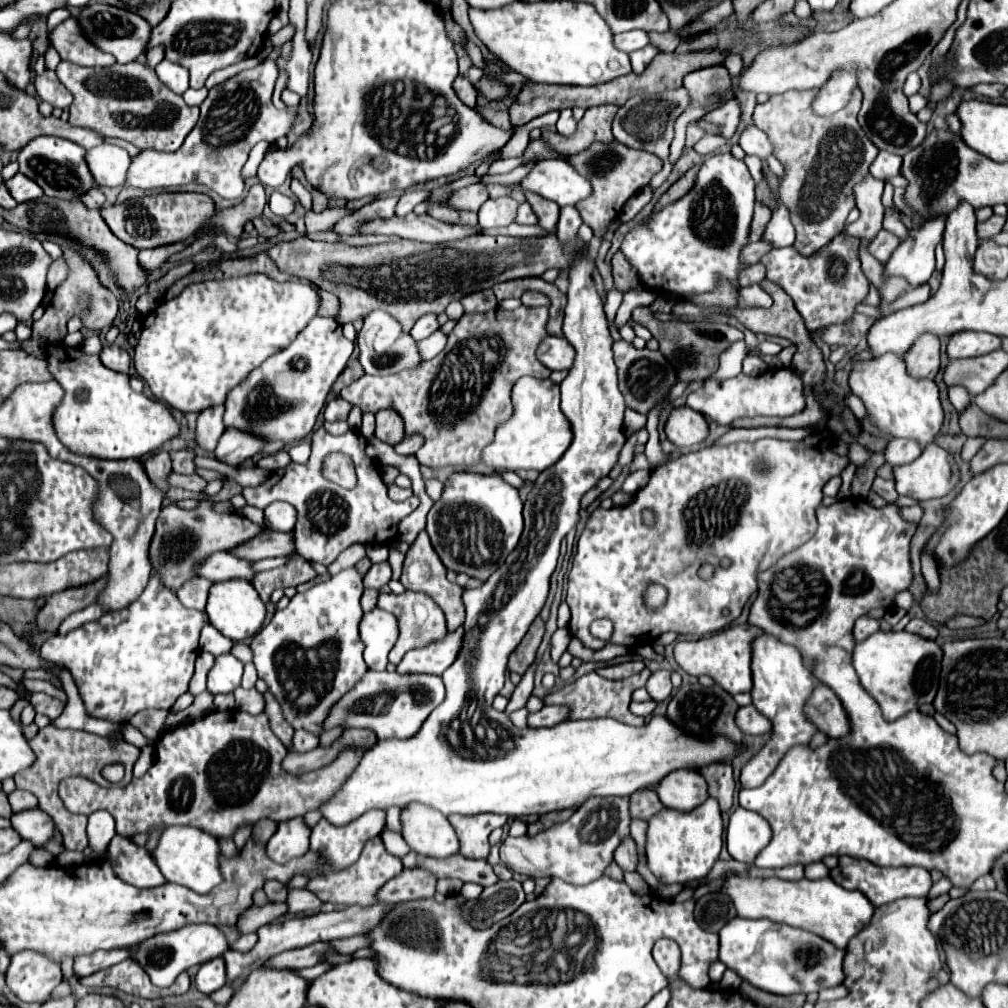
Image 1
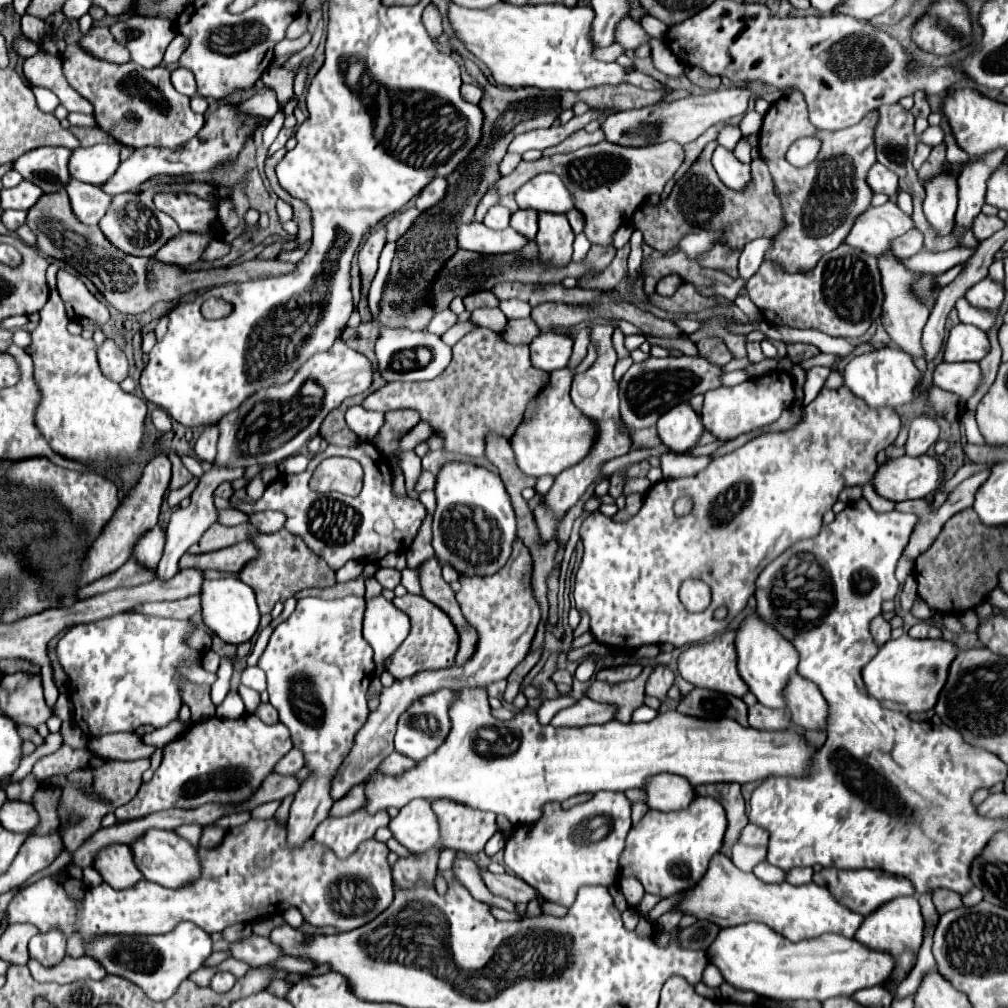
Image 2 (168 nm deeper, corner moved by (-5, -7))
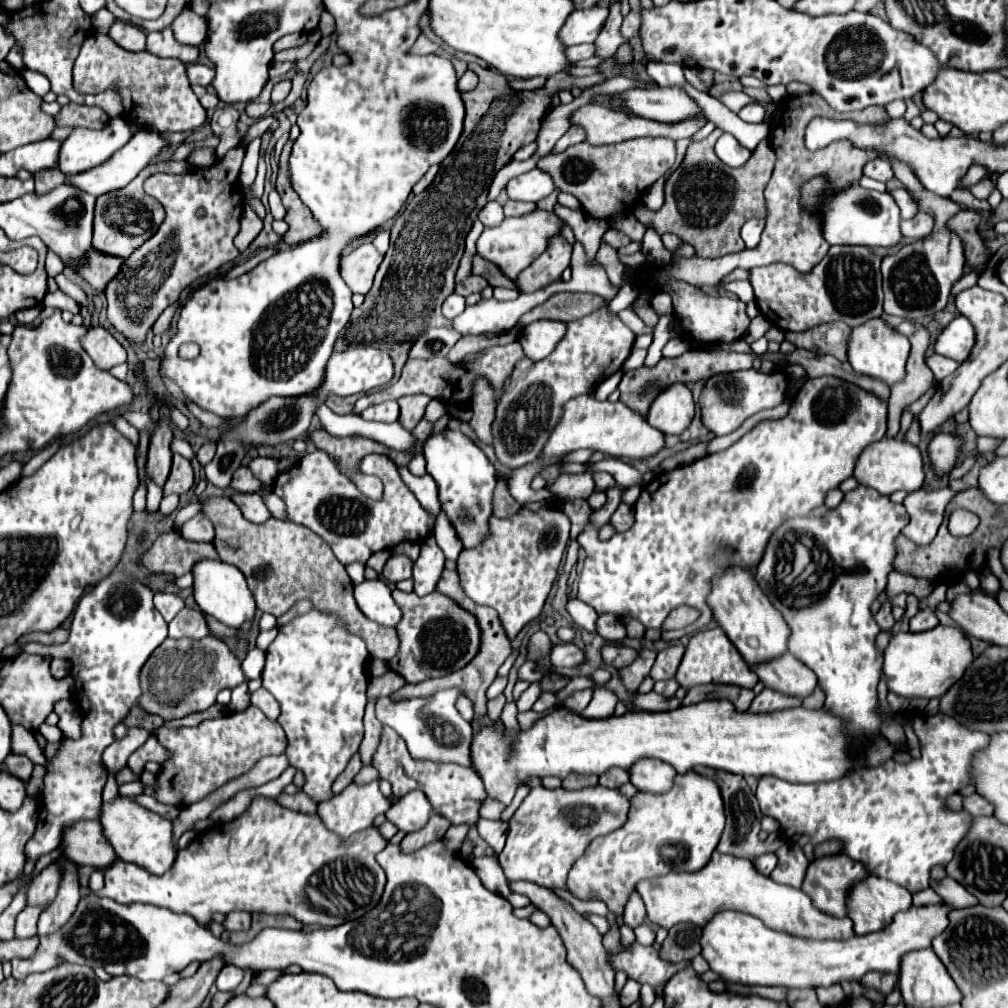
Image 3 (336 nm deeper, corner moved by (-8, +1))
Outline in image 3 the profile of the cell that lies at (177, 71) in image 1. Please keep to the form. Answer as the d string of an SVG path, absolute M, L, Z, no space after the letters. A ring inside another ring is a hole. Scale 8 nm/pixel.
M194 62L188 64L188 78L192 84L200 84L200 86L210 86L210 82L214 80L214 68Z

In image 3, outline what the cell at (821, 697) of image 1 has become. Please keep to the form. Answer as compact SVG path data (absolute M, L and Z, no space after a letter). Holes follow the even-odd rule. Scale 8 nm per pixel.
M788 652L770 662L760 662L752 670L768 688L790 696L806 698L818 684L816 674Z

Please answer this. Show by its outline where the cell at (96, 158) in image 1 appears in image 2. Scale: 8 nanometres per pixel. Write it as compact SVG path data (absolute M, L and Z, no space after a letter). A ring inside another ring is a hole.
M95 144L91 148L79 148L71 154L71 174L75 180L103 186L119 168L119 146Z

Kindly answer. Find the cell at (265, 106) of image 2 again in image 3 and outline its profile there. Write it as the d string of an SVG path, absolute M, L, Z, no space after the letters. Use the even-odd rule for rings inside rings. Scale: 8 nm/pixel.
M234 106L218 108L212 114L210 128L220 138L218 158L222 158L230 148L234 148L234 146L240 144L240 140L238 140L238 126L236 124L238 124L238 110Z

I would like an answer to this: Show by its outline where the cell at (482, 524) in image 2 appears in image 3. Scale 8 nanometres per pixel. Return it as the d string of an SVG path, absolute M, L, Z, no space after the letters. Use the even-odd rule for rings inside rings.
M442 430L430 434L422 442L422 454L426 458L426 470L436 480L442 508L450 522L458 530L464 548L476 546L488 530L492 516L492 494L496 488L496 468L488 462L484 452L460 430Z

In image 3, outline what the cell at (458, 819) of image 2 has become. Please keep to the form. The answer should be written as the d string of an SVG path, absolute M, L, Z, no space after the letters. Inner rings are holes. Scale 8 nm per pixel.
M384 726L380 734L378 748L372 756L372 766L380 772L380 778L388 780L392 784L394 796L400 798L410 790L420 790L426 794L428 802L432 804L434 810L440 814L446 814L446 818L452 824L462 824L468 822L470 826L476 824L478 820L478 810L482 800L486 798L486 790L482 784L482 778L474 768L464 768L458 764L434 764L434 762L414 762L406 750L406 742L402 740L396 730Z

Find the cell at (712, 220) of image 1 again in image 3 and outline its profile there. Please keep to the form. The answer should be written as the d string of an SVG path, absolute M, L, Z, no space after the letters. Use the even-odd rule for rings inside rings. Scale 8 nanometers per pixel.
M722 134L720 138L718 138L718 142L716 142L716 156L724 162L724 164L728 164L728 166L732 166L732 168L736 168L736 166L742 166L742 164L746 164L746 160L750 158L750 150L746 150L744 146L740 146L740 142L732 136L732 134Z

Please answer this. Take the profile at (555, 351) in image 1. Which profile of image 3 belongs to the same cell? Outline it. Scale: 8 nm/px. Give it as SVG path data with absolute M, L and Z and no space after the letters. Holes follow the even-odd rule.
M538 320L538 322L528 324L518 334L518 342L522 344L524 354L530 360L542 360L562 340L564 332L566 332L566 324L562 324L562 322L556 322L556 320Z

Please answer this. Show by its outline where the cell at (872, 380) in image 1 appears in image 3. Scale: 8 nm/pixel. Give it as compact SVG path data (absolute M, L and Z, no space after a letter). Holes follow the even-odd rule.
M870 318L864 324L854 326L850 330L846 344L848 344L848 362L858 374L880 378L888 386L892 386L894 382L900 382L900 378L904 376L906 360L910 354L910 342L906 336L896 332L896 328L890 326L886 320Z

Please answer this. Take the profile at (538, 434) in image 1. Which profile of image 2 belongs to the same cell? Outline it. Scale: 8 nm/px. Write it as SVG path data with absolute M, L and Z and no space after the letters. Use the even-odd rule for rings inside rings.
M590 343L587 356L575 370L563 368L551 372L549 384L533 398L529 416L521 422L511 438L515 462L523 474L533 478L557 476L565 468L571 468L575 462L579 462L579 458L583 458L583 454L587 454L587 450L591 448L591 422L587 422L583 414L575 410L575 404L569 398L569 388L574 376L587 370L596 358L597 352Z

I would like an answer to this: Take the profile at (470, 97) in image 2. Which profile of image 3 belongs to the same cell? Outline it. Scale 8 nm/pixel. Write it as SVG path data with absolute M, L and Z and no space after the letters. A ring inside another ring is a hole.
M466 70L460 78L458 78L458 90L460 92L466 92L466 90L472 90L478 82L478 76L472 72L472 70Z

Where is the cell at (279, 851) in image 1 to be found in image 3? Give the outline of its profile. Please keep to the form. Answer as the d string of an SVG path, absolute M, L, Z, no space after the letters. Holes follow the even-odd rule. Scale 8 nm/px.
M310 610L304 616L294 618L290 624L278 630L278 636L266 650L266 666L262 670L264 688L278 700L280 716L278 724L284 728L288 738L286 756L290 766L300 768L306 776L304 792L314 798L314 802L324 802L332 798L330 786L336 776L346 768L348 760L358 752L358 746L364 736L362 716L366 708L366 664L370 662L366 644L362 638L348 634L346 628L338 622L336 616Z

